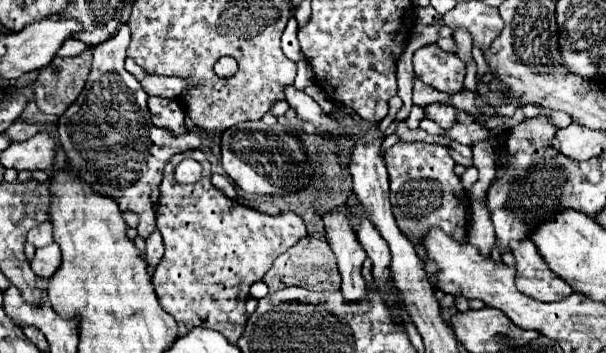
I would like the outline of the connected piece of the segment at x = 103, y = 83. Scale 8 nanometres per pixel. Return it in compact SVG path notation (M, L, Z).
M122 25L112 39L94 47L88 83L58 119L58 137L66 151L68 165L76 167L88 185L96 185L94 189L98 193L112 197L122 211L138 213L138 235L146 239L156 229L156 207L166 157L198 149L200 135L196 131L186 131L184 135L174 137L170 131L150 123L146 107L148 95L142 91L138 79L124 69L128 43L130 29L128 25Z

